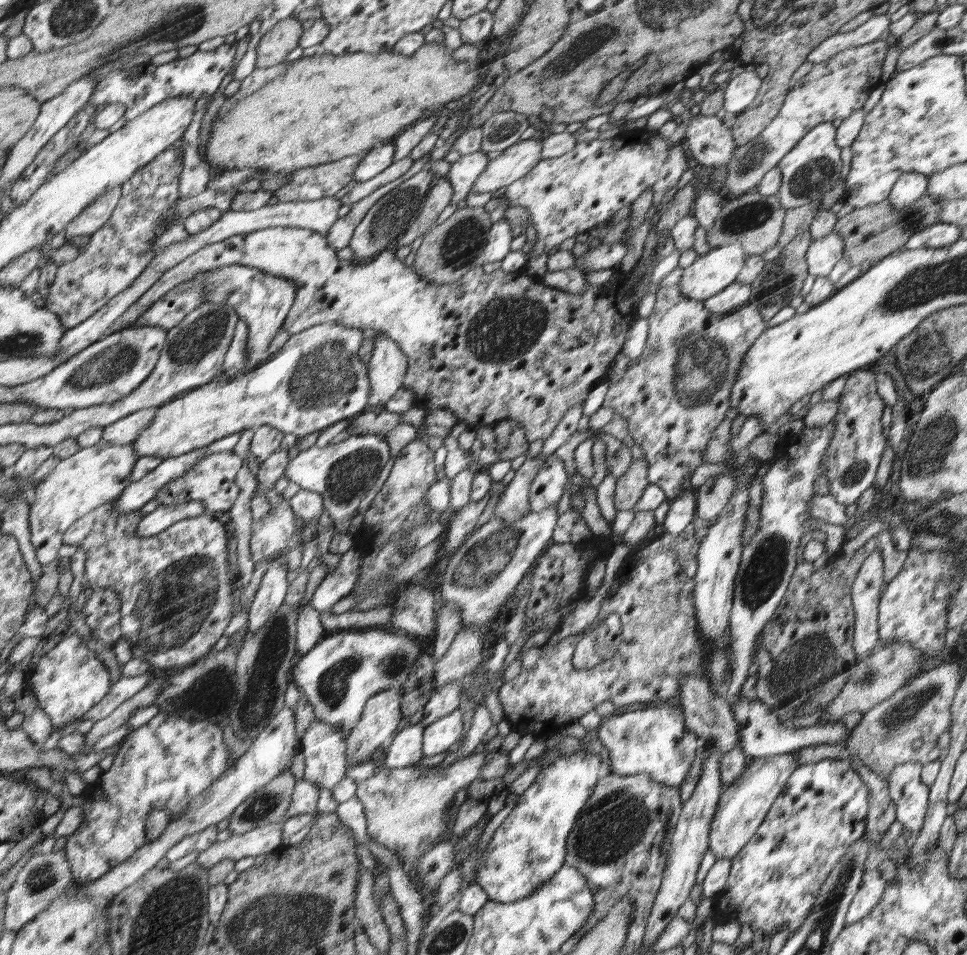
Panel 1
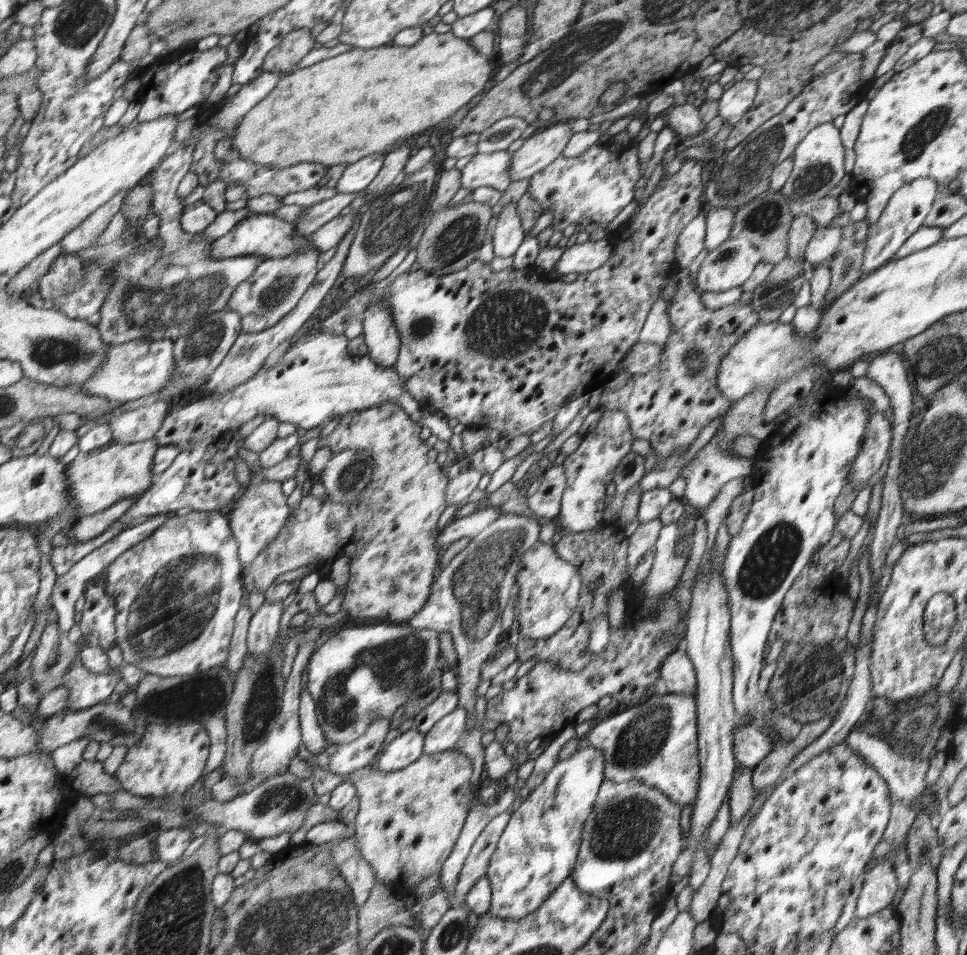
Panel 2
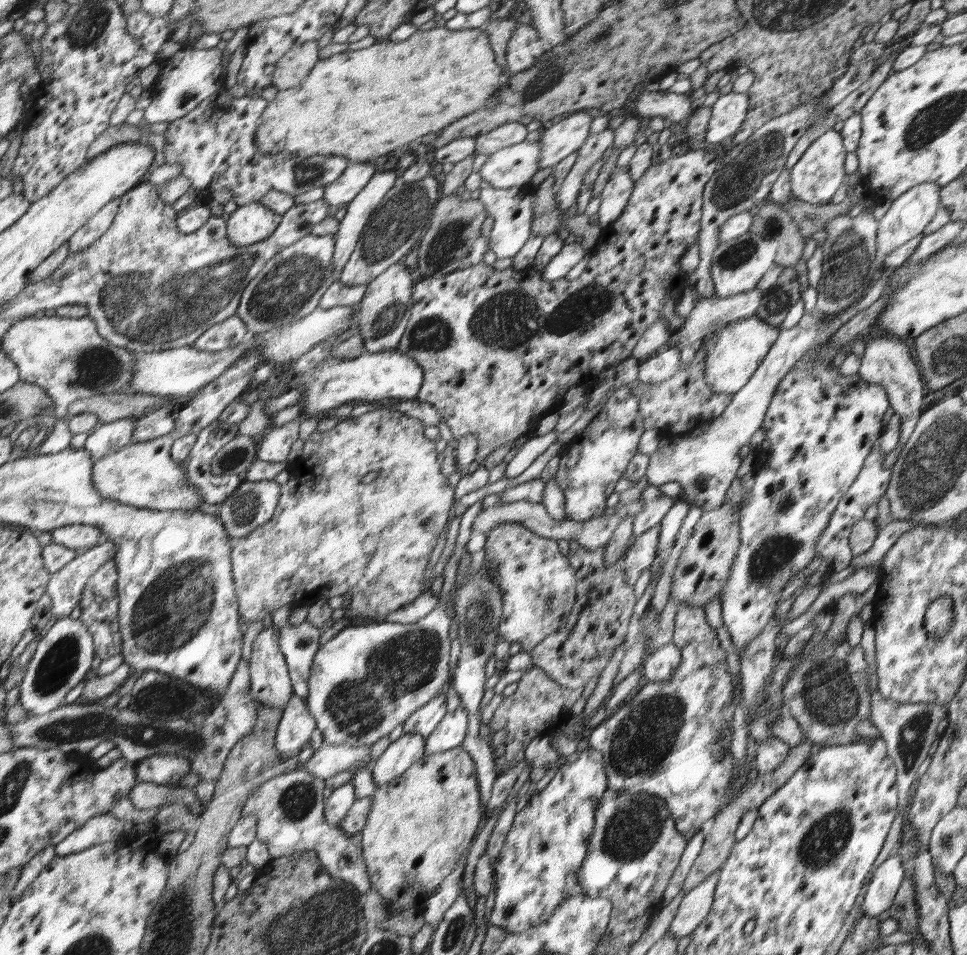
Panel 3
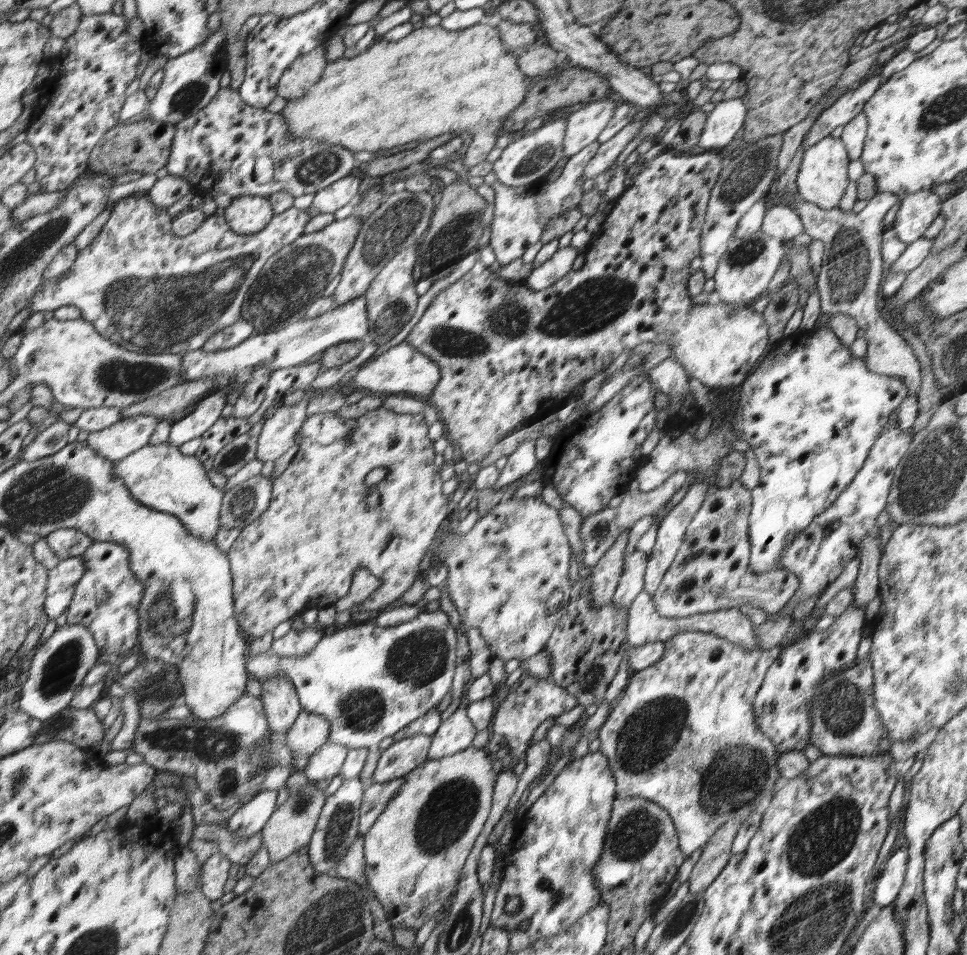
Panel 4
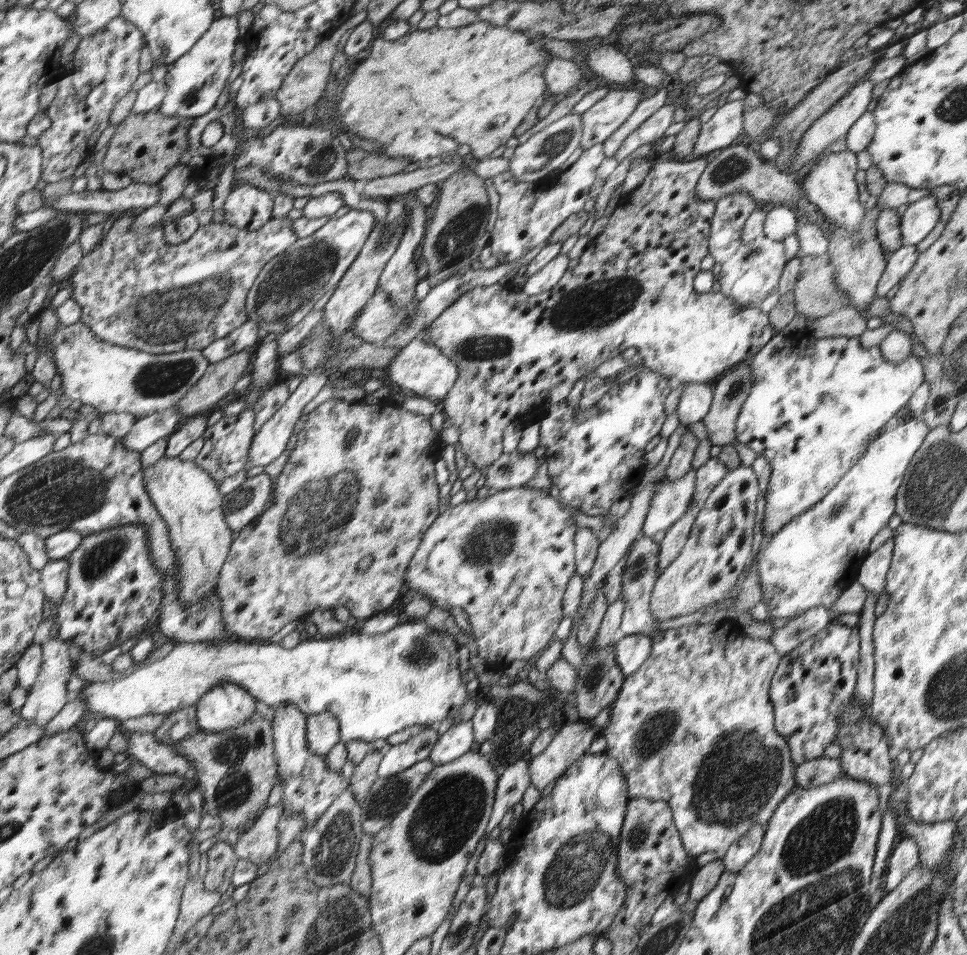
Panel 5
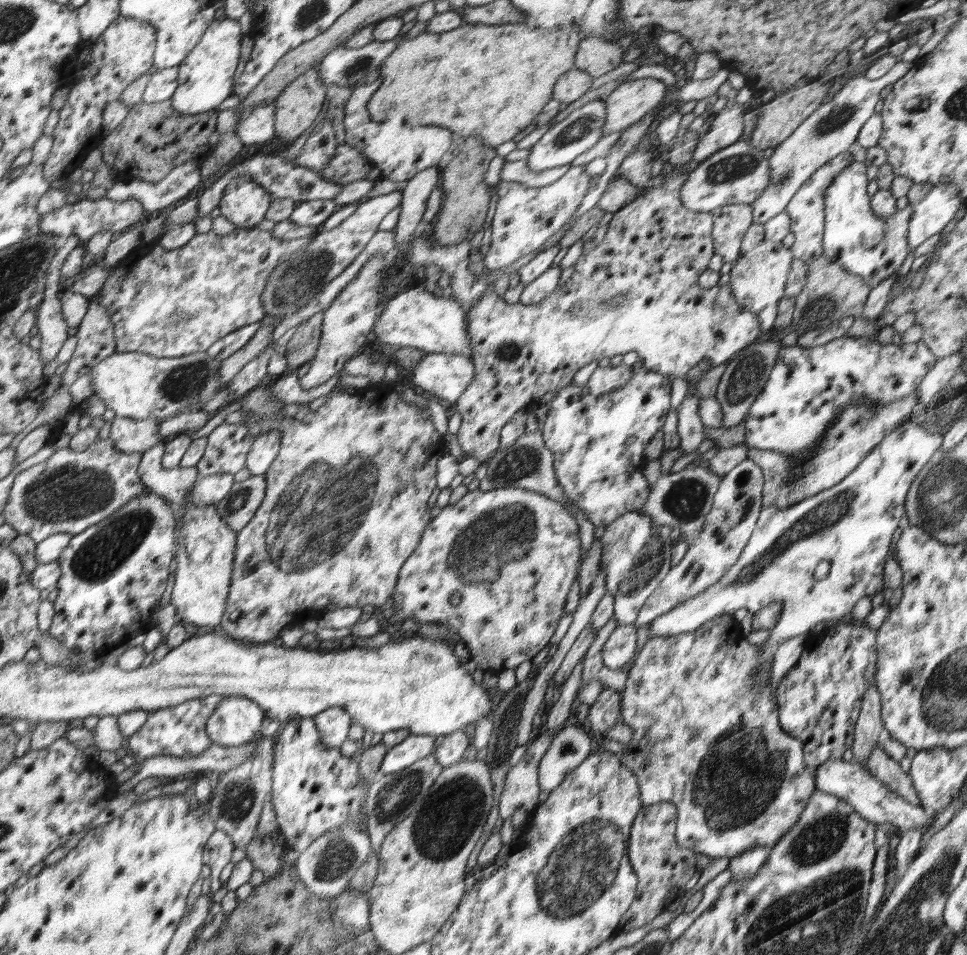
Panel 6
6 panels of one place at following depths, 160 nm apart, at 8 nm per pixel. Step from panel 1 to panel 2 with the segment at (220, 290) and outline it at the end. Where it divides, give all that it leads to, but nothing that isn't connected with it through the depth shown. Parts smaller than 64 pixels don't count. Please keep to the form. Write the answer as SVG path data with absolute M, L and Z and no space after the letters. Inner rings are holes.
M309 239L307 248L264 261L250 276L247 276L230 295L227 308L235 310L241 316L243 333L262 333L277 324L281 318L288 316L297 306L297 302L308 292L318 272L319 250Z

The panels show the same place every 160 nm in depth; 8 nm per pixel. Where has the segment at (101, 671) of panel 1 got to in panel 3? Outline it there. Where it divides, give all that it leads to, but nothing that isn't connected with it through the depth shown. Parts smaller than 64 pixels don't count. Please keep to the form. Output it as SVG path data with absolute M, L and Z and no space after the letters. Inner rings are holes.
M122 663L113 673L108 676L99 677L96 671L87 674L85 678L85 689L82 696L78 699L80 703L94 703L94 700L106 698L112 694L116 688L122 686L122 682L128 678L130 669L126 663Z

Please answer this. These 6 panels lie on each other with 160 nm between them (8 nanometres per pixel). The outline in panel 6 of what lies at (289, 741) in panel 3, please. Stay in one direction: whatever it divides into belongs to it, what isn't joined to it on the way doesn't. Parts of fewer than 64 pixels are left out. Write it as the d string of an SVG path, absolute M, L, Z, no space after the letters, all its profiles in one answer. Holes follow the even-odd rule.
M339 706L326 709L313 717L317 729L321 731L321 742L330 750L338 749L348 738L352 724L351 716Z

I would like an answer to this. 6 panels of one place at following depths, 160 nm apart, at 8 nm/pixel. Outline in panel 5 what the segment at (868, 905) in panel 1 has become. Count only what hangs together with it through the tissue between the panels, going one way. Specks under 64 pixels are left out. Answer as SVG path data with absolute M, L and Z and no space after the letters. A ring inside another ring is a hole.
M905 836L898 842L894 852L889 856L888 868L886 869L886 895L896 889L907 874L919 864L920 849L911 837Z

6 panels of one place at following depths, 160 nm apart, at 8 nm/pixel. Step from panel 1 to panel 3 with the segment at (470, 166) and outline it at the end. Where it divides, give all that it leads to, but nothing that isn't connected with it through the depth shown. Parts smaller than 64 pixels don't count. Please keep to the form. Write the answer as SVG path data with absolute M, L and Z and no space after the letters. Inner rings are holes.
M542 136L535 142L524 140L519 144L497 150L485 160L482 168L480 168L480 178L498 189L521 187L528 184L532 176L539 170L538 161L542 149L540 140L542 140Z

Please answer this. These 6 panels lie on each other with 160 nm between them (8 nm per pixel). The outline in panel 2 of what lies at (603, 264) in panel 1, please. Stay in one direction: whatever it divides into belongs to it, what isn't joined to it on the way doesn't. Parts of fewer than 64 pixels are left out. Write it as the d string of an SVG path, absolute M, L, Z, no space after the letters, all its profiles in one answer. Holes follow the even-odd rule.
M583 237L572 247L565 247L561 260L551 272L566 275L571 272L588 272L598 268L611 257L612 247L607 238L590 241Z

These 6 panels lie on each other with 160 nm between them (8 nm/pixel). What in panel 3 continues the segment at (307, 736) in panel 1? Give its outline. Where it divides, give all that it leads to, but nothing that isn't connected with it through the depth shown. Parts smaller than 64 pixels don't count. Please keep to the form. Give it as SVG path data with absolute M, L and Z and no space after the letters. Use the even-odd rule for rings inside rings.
M290 606L275 610L274 625L278 627L280 647L288 663L289 677L293 679L293 693L306 700L309 691L309 670L316 651L320 648L318 639L322 631L307 621L299 626L293 625L292 612Z

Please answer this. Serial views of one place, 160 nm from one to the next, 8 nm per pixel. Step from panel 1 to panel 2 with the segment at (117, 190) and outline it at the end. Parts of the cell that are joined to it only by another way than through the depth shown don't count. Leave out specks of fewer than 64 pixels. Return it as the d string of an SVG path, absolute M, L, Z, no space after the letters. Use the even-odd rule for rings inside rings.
M121 190L120 193L105 202L96 212L90 214L76 230L66 236L62 241L65 253L77 253L84 248L90 248L95 245L97 238L108 226L111 218L116 212L121 210L121 206L128 190Z

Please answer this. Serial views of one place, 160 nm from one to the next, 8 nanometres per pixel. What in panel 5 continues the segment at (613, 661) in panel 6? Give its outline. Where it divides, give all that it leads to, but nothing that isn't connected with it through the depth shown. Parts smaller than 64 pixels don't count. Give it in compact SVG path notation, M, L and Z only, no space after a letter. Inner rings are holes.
M629 634L615 641L616 662L625 677L634 674L647 661L651 646L651 637L644 634Z

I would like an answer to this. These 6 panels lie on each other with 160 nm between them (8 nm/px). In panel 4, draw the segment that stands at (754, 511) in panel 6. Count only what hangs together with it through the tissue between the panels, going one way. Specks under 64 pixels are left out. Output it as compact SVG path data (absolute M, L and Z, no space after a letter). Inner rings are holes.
M740 480L707 495L687 526L683 543L672 564L662 577L654 596L651 596L659 615L668 620L681 620L694 614L739 608L746 603L774 615L796 594L800 579L787 568L750 572L750 576L746 574L748 556L751 556L750 512L752 494L743 487Z

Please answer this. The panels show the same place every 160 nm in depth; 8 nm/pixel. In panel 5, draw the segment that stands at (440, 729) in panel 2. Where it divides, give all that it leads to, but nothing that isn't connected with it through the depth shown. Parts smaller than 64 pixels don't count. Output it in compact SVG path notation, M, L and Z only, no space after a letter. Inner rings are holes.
M471 721L454 723L444 734L438 737L432 747L429 759L435 765L443 765L459 756L466 754L475 742L473 737L473 724Z

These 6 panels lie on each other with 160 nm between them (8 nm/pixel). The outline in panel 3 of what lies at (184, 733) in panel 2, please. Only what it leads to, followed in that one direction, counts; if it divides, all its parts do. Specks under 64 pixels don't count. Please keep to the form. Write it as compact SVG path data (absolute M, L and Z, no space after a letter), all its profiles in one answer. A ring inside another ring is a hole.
M150 755L135 763L139 782L174 785L191 772L191 762L182 755Z

